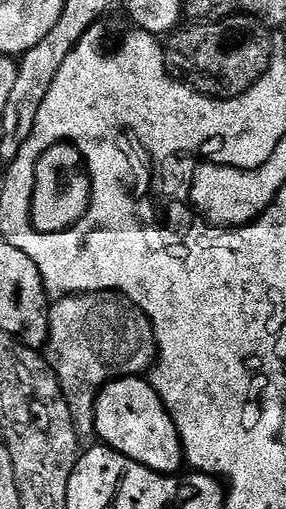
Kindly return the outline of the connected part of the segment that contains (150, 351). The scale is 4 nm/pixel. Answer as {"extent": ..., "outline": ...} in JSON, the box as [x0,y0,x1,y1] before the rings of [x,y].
{"extent":[45,292,157,441],"outline":[[[80,292],[78,296],[65,296],[50,305],[50,334],[45,345],[45,359],[55,372],[62,394],[69,404],[75,433],[80,441],[95,436],[95,403],[105,385],[127,376],[142,377],[150,373],[157,359],[155,331],[149,318],[128,296],[119,292]]]}

